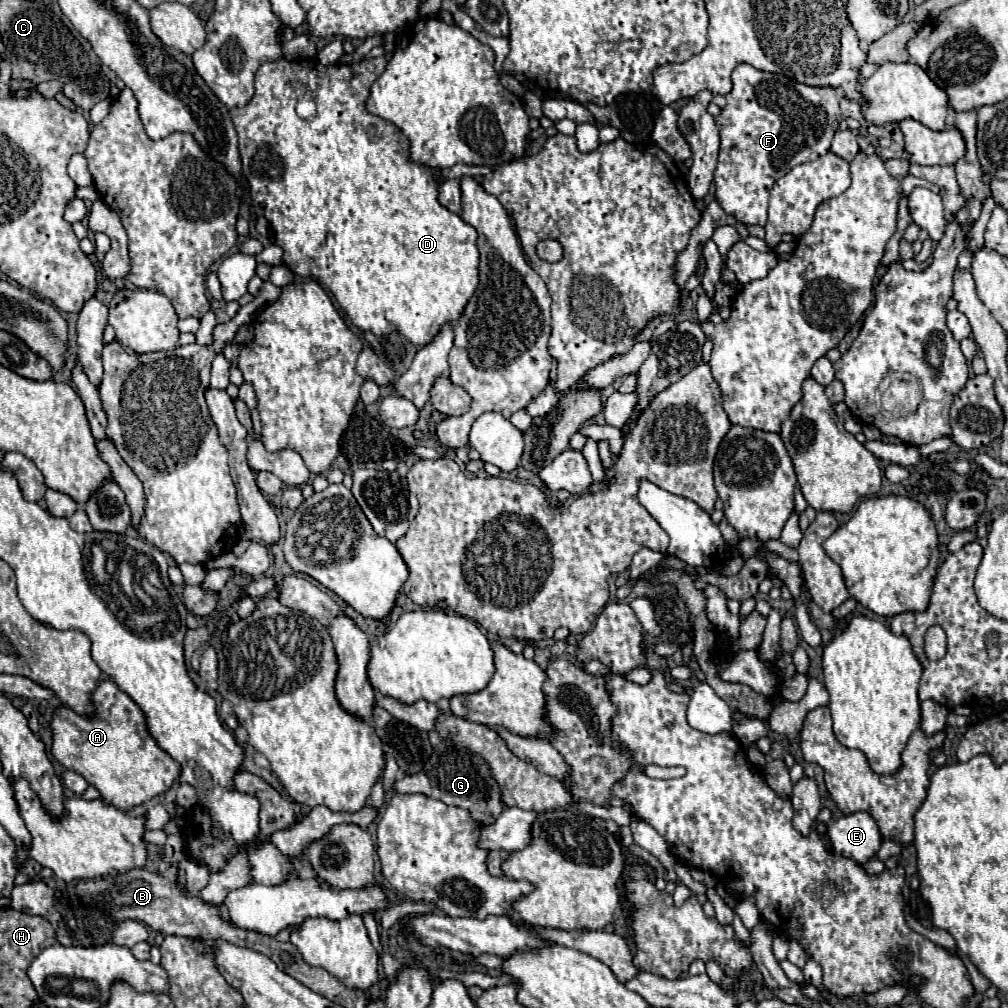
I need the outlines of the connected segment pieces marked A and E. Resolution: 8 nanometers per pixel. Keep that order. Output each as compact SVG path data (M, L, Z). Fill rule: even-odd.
M106 680L96 688L96 692L92 694L92 702L96 706L94 716L80 716L66 706L60 706L54 712L54 720L52 720L52 732L54 732L52 754L54 754L54 758L66 770L74 770L76 774L84 776L86 782L90 786L94 786L108 804L122 808L122 810L140 806L140 804L152 800L154 796L160 796L162 792L166 792L174 784L174 780L180 776L180 764L176 760L172 760L148 734L142 710L136 706L136 702L128 694L124 694L112 680Z
M854 812L830 822L828 836L836 854L860 864L872 860L882 844L878 824L868 812Z

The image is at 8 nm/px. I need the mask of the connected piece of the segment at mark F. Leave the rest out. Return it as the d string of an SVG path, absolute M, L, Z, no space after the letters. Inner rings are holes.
M746 62L736 64L736 70L732 70L732 90L726 94L726 106L716 118L722 136L718 168L714 172L716 202L738 222L764 226L774 182L794 166L826 154L840 120L842 114L834 88L812 88L782 74L756 70Z

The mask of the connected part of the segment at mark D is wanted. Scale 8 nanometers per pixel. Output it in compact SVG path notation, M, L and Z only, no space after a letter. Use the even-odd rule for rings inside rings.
M392 52L380 56L380 58L366 58L358 64L336 64L336 66L322 66L316 58L310 60L278 60L278 62L266 62L256 72L256 94L254 98L242 106L232 108L230 116L238 134L238 150L240 150L240 162L242 162L242 174L246 176L250 184L250 196L257 216L263 216L268 220L276 244L284 250L284 264L298 276L316 280L324 284L342 310L346 312L348 320L360 328L368 330L376 336L384 336L390 332L400 332L408 342L416 346L426 346L432 342L432 338L440 332L440 328L450 322L454 324L460 314L464 312L464 306L472 298L476 286L478 286L478 246L476 246L476 230L466 224L458 214L446 210L438 202L438 182L432 178L426 166L416 164L410 160L410 142L408 138L390 122L368 114L366 100L370 94L372 82L384 72L384 66L388 64L388 58Z

